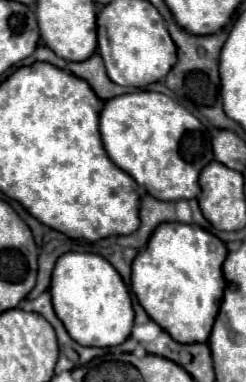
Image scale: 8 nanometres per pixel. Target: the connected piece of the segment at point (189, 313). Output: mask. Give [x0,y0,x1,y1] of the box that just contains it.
[132,223,228,343]

